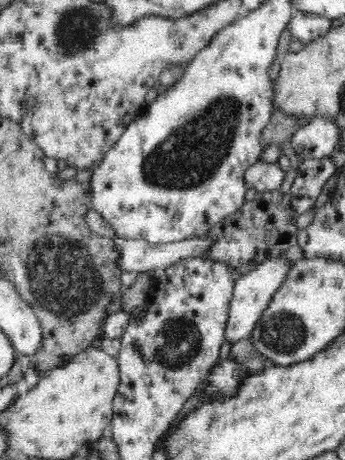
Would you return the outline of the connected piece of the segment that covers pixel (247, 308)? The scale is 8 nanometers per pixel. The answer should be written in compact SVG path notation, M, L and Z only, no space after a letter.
M283 254L275 258L265 259L263 263L257 265L253 270L245 272L237 278L229 307L229 320L227 321L225 338L226 343L233 344L238 339L249 336L255 330L257 323L263 316L263 312L269 307L273 295L277 293L277 289L279 289L281 284L287 279L291 269L291 261L287 259L287 255Z

